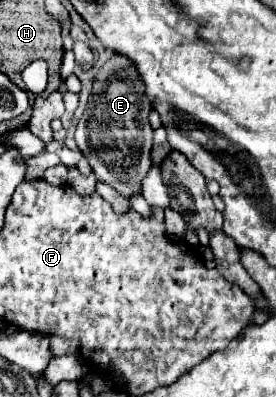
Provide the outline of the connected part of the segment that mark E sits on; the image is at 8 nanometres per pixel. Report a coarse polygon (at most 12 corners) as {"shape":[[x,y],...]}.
{"shape":[[124,56],[96,74],[76,144],[98,180],[166,208],[150,100]]}

